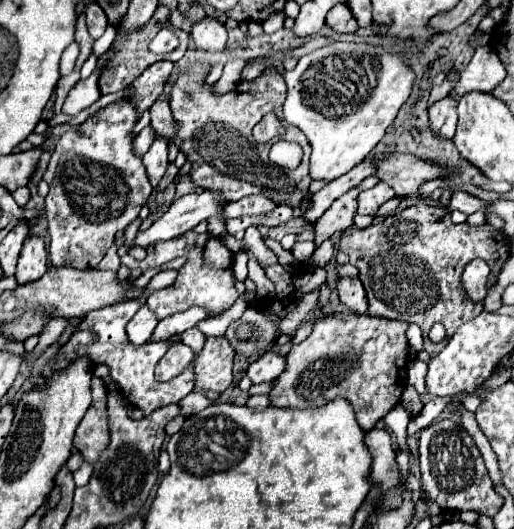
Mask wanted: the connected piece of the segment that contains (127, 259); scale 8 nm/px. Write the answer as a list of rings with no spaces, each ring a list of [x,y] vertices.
[[[190,230],[184,236],[178,236],[176,240],[156,242],[154,254],[148,254],[142,261],[137,261],[128,254],[122,256],[120,261],[121,265],[140,268],[142,272],[146,272],[148,268],[158,268],[178,256],[188,258],[186,264],[178,270],[178,278],[176,278],[178,288],[174,288],[174,284],[172,284],[164,290],[158,290],[154,296],[148,296],[148,300],[146,300],[148,308],[158,316],[158,320],[162,320],[170,314],[176,314],[176,312],[184,312],[192,306],[200,306],[212,314],[218,314],[236,302],[236,298],[240,294],[234,288],[236,280],[234,280],[234,272],[232,272],[232,252],[218,238],[212,238],[210,234],[194,234]]]

